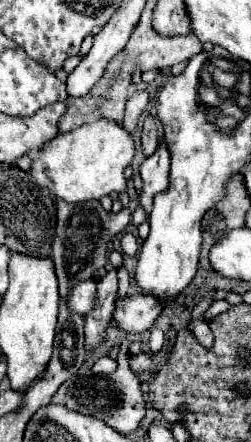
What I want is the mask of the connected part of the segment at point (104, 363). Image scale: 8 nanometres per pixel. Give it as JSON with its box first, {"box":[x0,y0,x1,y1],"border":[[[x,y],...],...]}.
{"box":[93,358,117,374],"border":[[[99,358],[95,364],[93,364],[93,372],[95,374],[111,374],[111,372],[115,372],[115,368],[117,368],[117,362],[115,360],[111,360],[111,358]]]}

